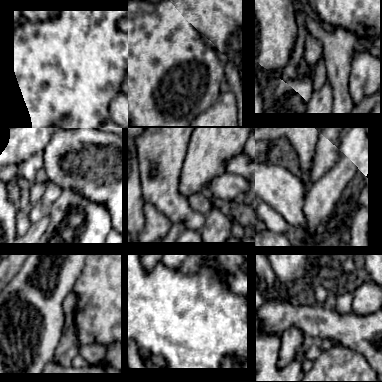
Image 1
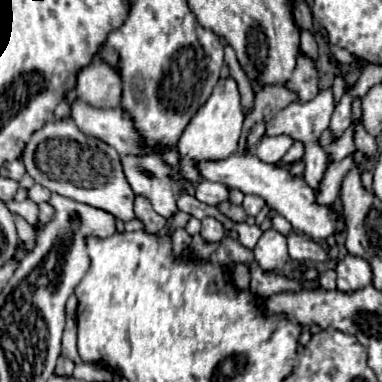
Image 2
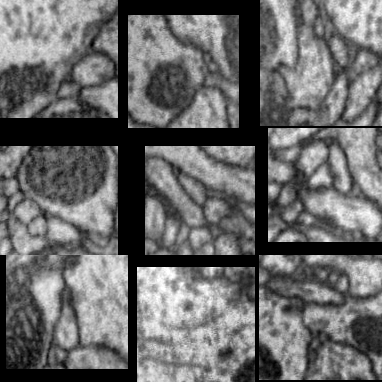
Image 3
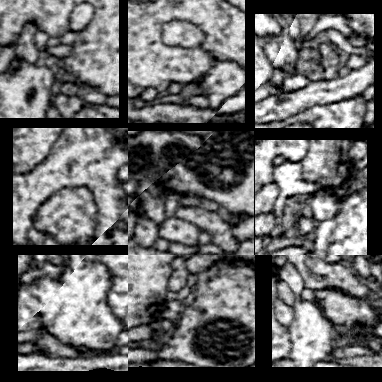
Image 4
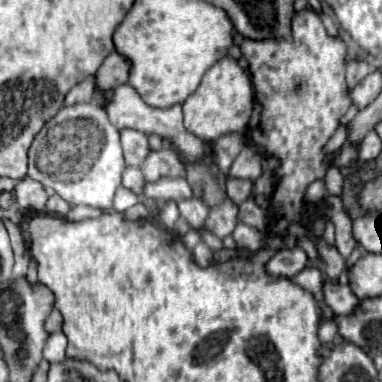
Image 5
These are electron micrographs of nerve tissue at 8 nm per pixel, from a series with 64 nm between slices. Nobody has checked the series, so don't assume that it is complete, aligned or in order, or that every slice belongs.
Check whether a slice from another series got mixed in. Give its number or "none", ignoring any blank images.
4

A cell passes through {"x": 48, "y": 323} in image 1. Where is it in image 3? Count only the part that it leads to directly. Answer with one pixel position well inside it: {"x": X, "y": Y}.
{"x": 24, "y": 304}

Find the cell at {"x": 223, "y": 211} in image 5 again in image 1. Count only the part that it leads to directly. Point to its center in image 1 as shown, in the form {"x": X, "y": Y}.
{"x": 218, "y": 229}

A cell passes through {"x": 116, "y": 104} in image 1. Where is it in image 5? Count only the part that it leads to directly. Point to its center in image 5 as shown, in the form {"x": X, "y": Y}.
{"x": 115, "y": 72}

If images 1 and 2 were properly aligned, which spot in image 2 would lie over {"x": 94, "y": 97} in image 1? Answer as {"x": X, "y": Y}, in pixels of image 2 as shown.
{"x": 62, "y": 62}

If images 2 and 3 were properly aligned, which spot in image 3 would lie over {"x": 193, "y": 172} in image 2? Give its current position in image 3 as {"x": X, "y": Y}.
{"x": 208, "y": 180}

